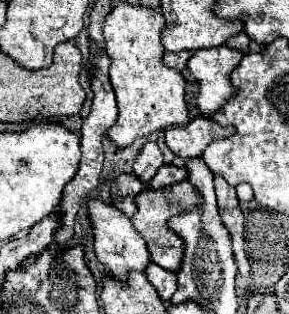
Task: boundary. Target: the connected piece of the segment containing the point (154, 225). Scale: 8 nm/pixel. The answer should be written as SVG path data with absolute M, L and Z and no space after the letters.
M186 180L180 184L172 184L170 188L162 188L162 190L142 190L134 198L138 212L130 220L136 226L136 230L142 234L142 238L146 240L146 246L150 252L150 262L154 262L166 270L172 270L172 272L176 272L180 268L184 246L182 246L182 240L166 224L168 224L168 218L172 218L174 214L188 212L188 208L192 208L196 202L198 202L196 190Z

